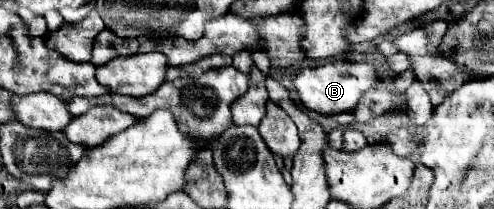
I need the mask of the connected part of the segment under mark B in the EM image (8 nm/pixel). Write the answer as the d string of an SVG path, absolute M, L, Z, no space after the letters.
M327 62L321 66L313 68L301 68L293 80L293 86L299 94L299 100L303 102L305 108L315 110L319 114L339 114L339 112L349 112L357 106L361 94L367 88L377 86L379 78L375 74L373 64L355 64L355 62Z

